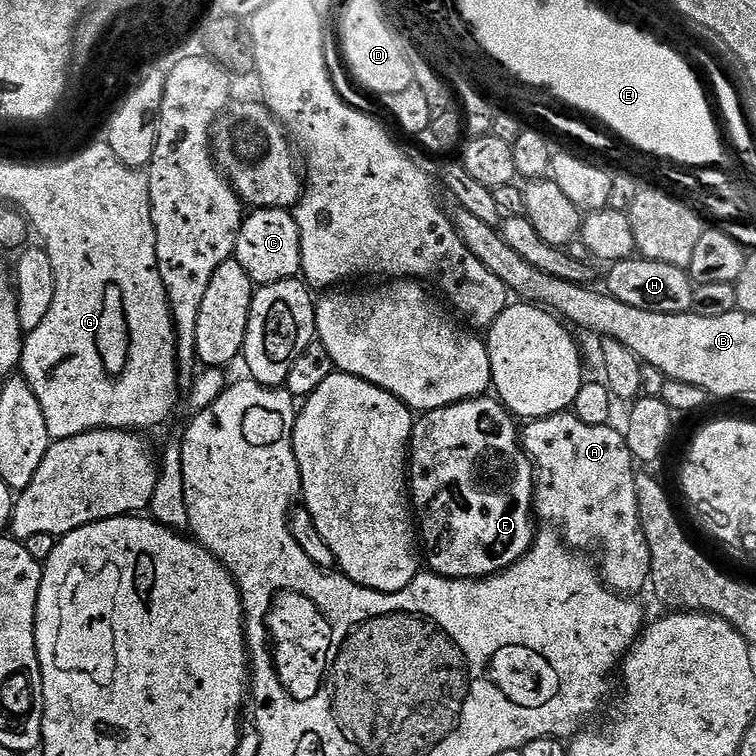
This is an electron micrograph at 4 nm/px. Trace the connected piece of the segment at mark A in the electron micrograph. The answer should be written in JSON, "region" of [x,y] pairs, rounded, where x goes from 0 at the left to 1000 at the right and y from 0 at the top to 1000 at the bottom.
{"region":[[[753,542],[697,557],[690,566],[690,586],[694,601],[704,607],[704,622],[709,631],[708,681],[713,687],[716,683],[721,694],[737,700],[753,725],[776,728],[779,731],[794,730],[794,765],[811,783],[841,786],[836,783],[847,783],[858,776],[862,739],[854,706],[847,698],[841,647],[844,619],[833,590],[829,589],[827,573],[819,565],[810,565],[808,560],[776,562],[759,544]]]}

